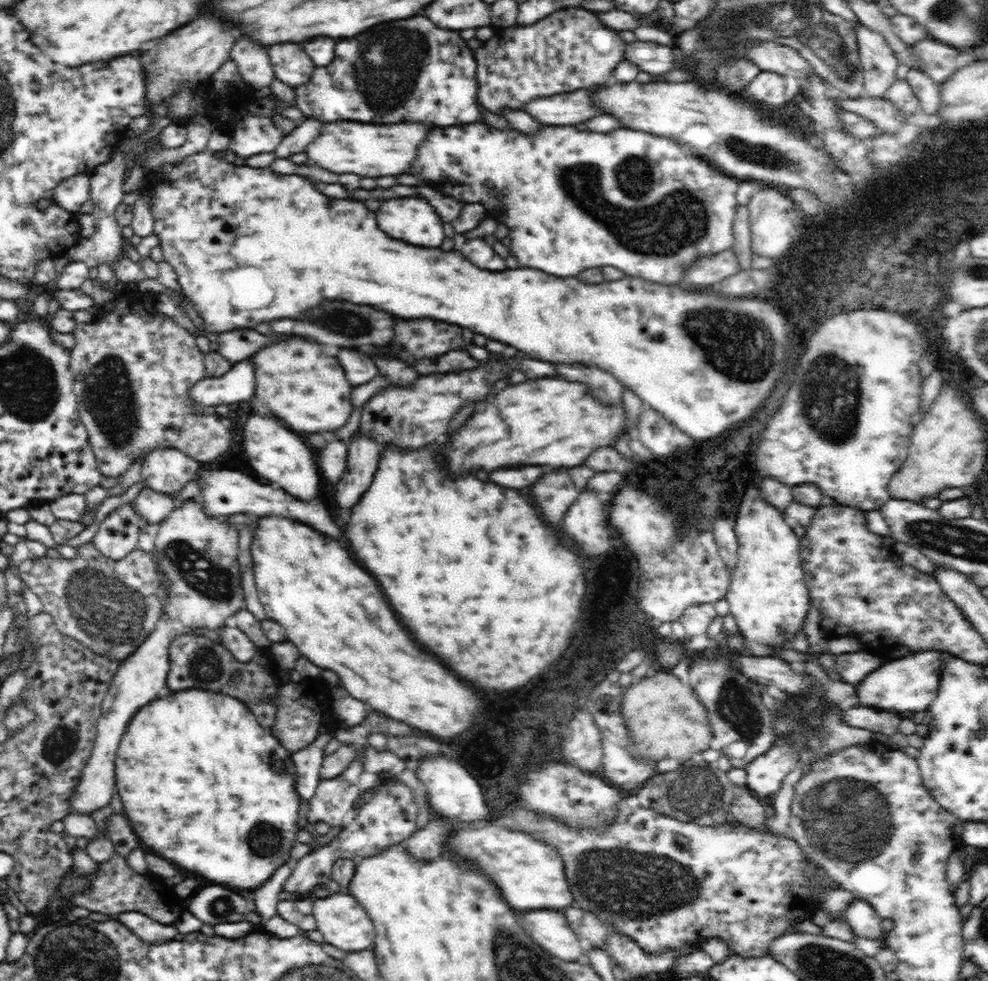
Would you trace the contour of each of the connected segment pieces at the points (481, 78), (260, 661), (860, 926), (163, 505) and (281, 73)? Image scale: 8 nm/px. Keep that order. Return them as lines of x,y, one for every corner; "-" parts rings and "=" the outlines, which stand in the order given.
570,8
554,12
548,18
524,26
492,26
493,34
482,46
474,49
477,63
475,80
478,81
478,100
476,106
488,109
492,114
504,114
505,110
524,110
526,104
540,96
553,97
562,92
574,92
588,86
612,85
617,82
613,77
619,62
625,60
626,42
620,40
618,32
606,28
592,12
=
178,634
170,640
170,670
166,674
165,685
174,691
183,691
186,689
200,689
205,691
216,691
230,695
242,701
256,715
258,722
267,730
274,726
275,706
274,702
267,703
266,698
273,698
278,694
280,685
276,683
276,670
274,662
264,656
264,650
256,653
248,662
240,662
228,650
224,643
212,641
204,635
197,634
=
864,899
854,900
854,902
846,908
844,915
851,926
852,933
862,938
882,940
882,934
884,934
884,931
882,931
883,918
868,901
=
148,487
142,489
135,498
135,506
139,516
145,518
149,524
161,523
175,509
171,495
156,492
=
296,44
270,46
268,54
275,78
293,89
306,83
316,68
309,54
300,50

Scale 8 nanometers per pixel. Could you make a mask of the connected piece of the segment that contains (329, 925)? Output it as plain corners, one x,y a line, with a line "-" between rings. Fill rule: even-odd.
332,893
326,898
312,898
314,900
314,918
317,929
323,934
328,944
346,952
360,952
360,950
374,950
375,928
368,913
356,898
350,894

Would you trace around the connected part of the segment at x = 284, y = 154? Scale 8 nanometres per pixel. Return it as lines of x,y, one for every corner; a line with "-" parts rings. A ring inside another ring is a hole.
304,118
275,148
275,158
289,158
292,154
303,152
312,139
320,134
322,127
324,127
324,122
315,118

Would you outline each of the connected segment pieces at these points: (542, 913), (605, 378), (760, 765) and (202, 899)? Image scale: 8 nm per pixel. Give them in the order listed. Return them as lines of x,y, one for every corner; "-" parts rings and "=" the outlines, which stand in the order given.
532,910
532,912
526,912
522,916
522,928
540,948
544,948
552,956
568,960
568,962
582,960
586,944
579,940
573,931
573,927
566,922
565,914
562,914
562,912
554,912
554,910
=
558,364
556,370
568,382
585,383
586,386
589,386
589,390
592,390
593,394
601,399
601,402
622,402
624,387
609,372
585,364
572,364
572,366
=
790,736
782,741
782,745
772,746
766,754
744,768
748,779
744,787
759,799
774,796
781,789
785,777
793,772
798,745
788,739
=
208,886
189,898
186,912
192,912
206,924
224,924
224,922
242,922
248,914
248,904
242,896
222,888

